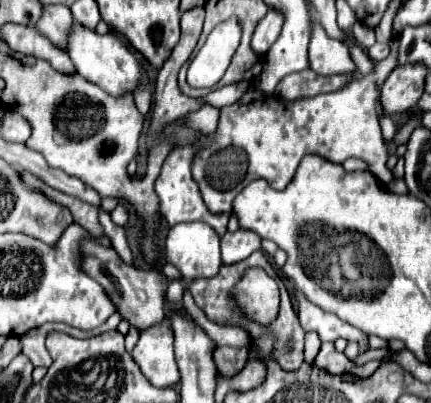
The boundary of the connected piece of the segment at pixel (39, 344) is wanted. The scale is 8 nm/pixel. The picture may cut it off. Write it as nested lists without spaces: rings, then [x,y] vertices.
[[[35,328],[31,332],[25,332],[23,336],[17,336],[21,346],[23,346],[23,354],[33,362],[33,366],[51,366],[49,360],[49,352],[45,348],[45,338],[47,334],[41,328]]]

